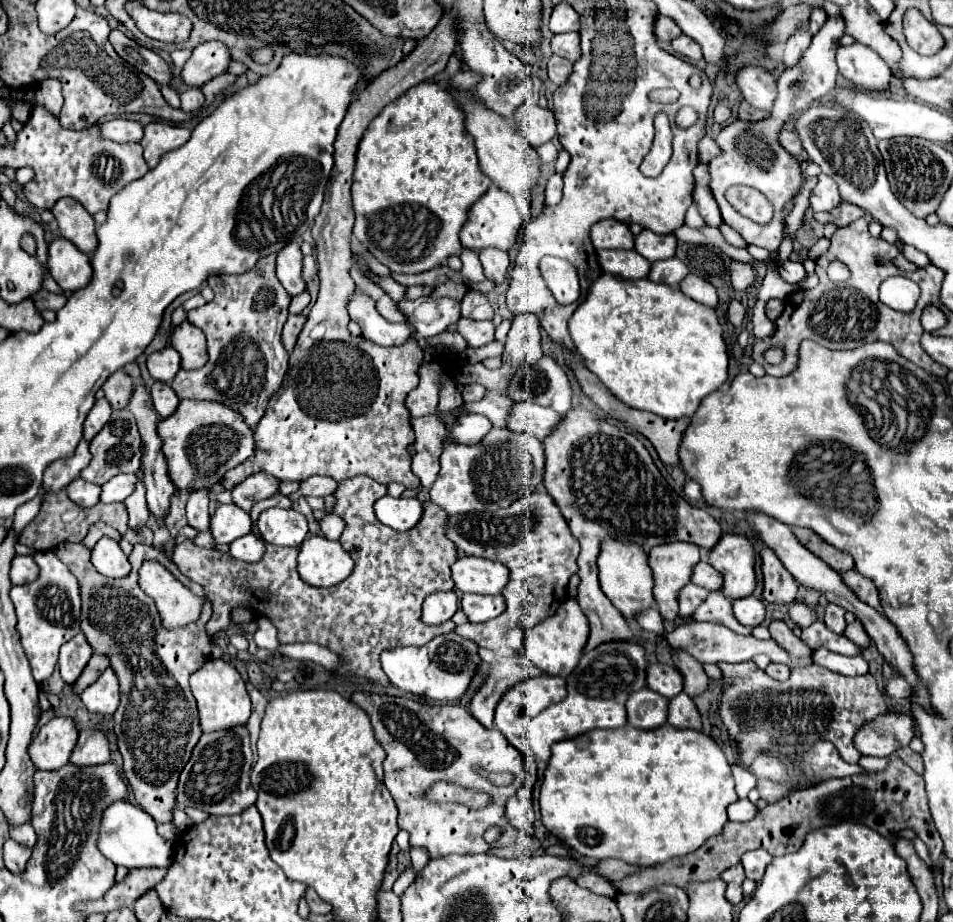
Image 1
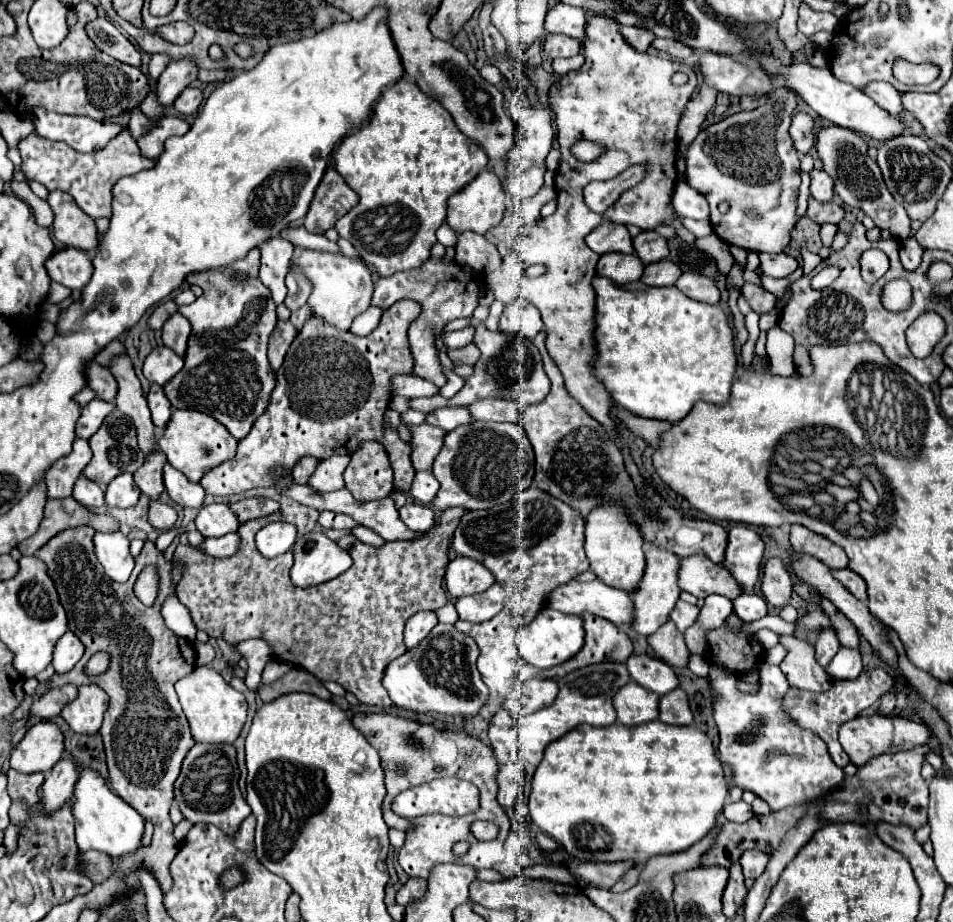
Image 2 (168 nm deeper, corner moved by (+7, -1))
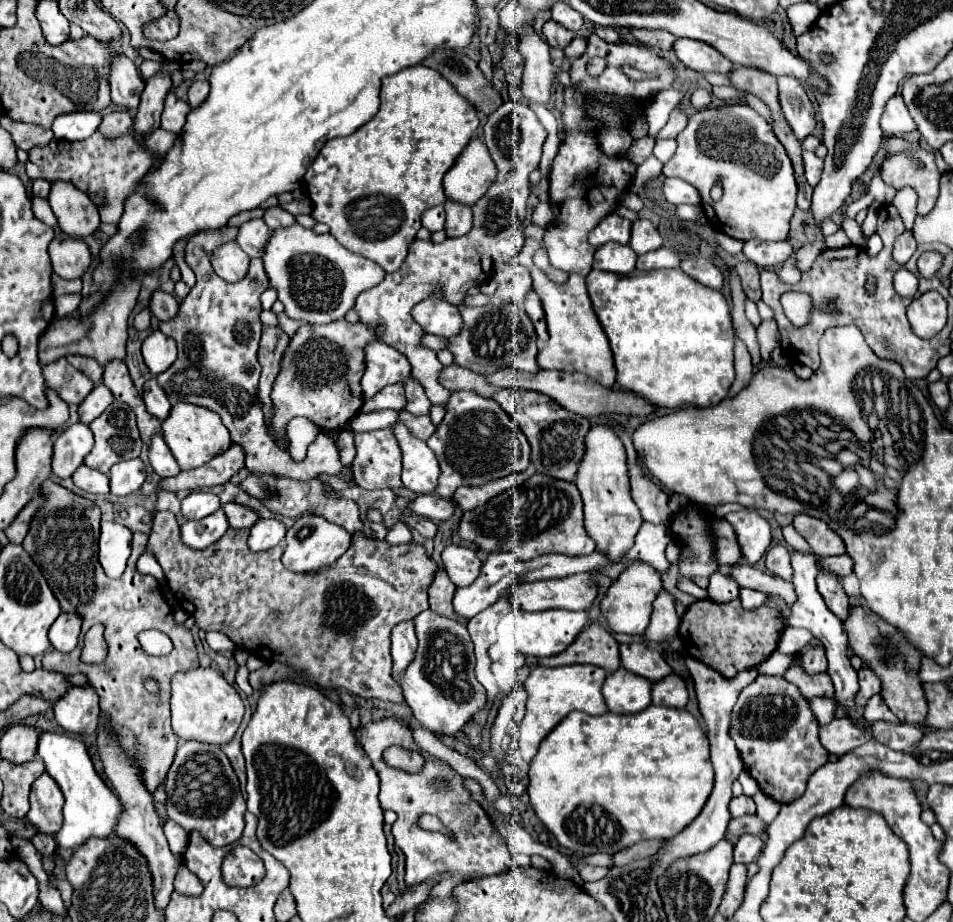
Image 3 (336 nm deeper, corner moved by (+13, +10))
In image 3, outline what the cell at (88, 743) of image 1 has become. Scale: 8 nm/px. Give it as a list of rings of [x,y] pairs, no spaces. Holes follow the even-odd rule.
[[[43,773],[31,787],[31,811],[27,813],[27,819],[47,835],[55,835],[63,825],[63,797],[57,789],[57,783],[51,781],[47,773]]]

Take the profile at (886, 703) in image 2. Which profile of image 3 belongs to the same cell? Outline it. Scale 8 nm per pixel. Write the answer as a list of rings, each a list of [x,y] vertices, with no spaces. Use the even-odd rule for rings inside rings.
[[[873,695],[871,701],[867,703],[867,707],[863,709],[863,717],[869,721],[869,723],[875,723],[875,721],[889,721],[889,723],[899,723],[899,719],[889,711],[889,707],[883,703],[881,695]]]

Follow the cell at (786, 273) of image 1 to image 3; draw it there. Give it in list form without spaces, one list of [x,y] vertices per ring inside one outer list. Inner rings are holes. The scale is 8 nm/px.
[[[745,241],[743,253],[757,267],[773,269],[779,267],[783,261],[787,261],[793,249],[787,241]]]

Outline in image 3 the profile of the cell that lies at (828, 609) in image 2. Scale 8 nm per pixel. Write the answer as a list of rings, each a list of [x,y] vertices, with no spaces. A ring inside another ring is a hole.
[[[821,571],[817,575],[817,589],[821,593],[821,597],[825,599],[827,607],[843,621],[849,613],[849,597],[845,595],[839,577],[837,575],[829,575],[825,571]]]

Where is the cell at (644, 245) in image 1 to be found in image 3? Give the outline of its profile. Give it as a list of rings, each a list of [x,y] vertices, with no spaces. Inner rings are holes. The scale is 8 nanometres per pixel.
[[[637,219],[633,223],[633,233],[631,233],[631,247],[637,255],[643,255],[643,253],[649,253],[657,247],[661,247],[663,239],[659,235],[659,231],[655,229],[655,225],[647,219]]]

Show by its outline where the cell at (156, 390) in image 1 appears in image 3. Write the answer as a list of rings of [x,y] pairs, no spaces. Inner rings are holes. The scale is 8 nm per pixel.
[[[149,379],[145,385],[143,385],[143,401],[147,405],[147,411],[151,415],[155,415],[159,421],[165,421],[167,415],[169,415],[169,409],[171,409],[171,403],[165,395],[165,391],[157,385],[155,379]]]

